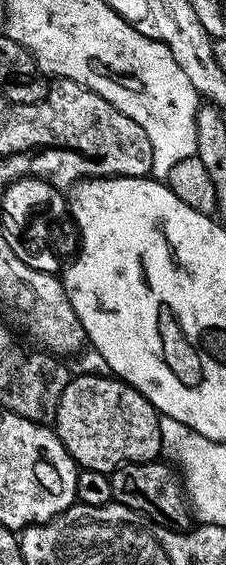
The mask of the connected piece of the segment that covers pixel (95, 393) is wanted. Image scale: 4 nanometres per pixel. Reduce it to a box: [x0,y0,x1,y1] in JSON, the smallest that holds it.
[55,374,162,473]

